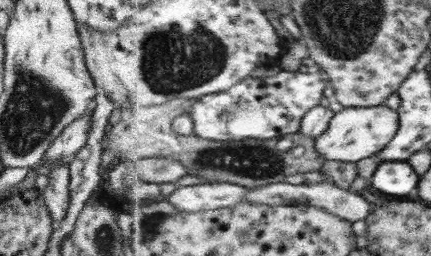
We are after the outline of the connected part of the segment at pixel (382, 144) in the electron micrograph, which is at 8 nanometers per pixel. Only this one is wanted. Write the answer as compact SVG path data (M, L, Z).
M380 105L377 107L348 107L335 113L328 131L316 138L316 149L332 161L359 162L382 151L397 135L400 127L398 111Z

